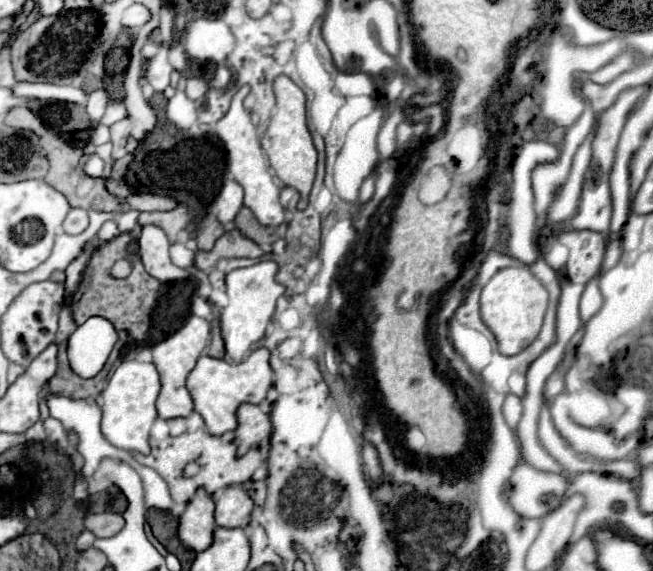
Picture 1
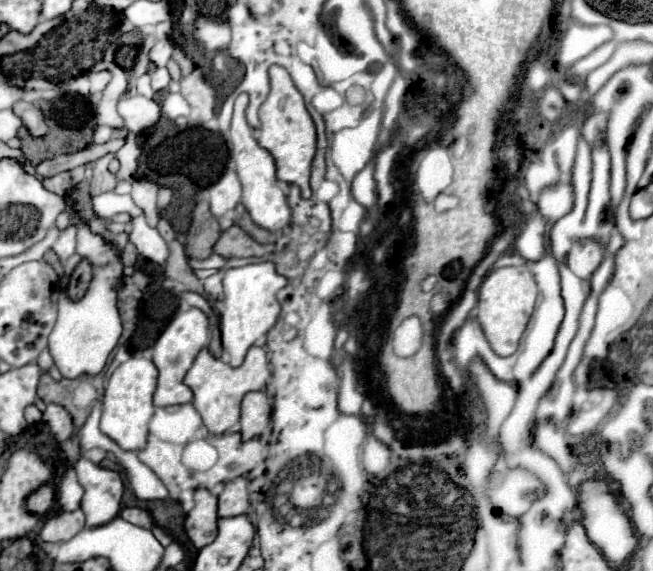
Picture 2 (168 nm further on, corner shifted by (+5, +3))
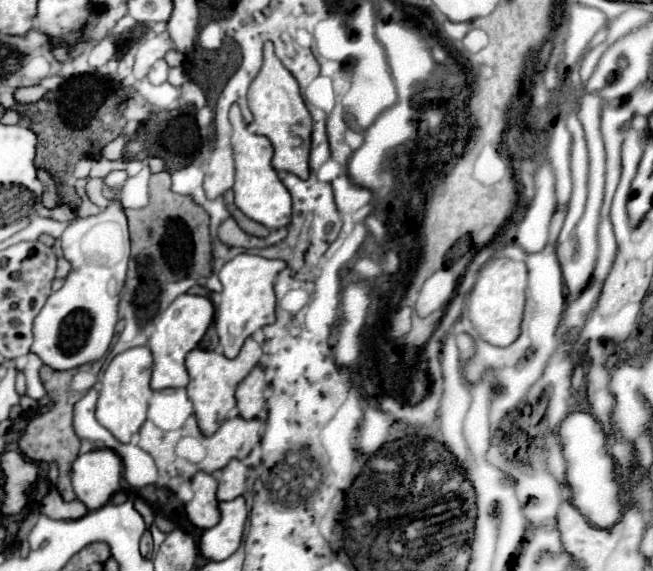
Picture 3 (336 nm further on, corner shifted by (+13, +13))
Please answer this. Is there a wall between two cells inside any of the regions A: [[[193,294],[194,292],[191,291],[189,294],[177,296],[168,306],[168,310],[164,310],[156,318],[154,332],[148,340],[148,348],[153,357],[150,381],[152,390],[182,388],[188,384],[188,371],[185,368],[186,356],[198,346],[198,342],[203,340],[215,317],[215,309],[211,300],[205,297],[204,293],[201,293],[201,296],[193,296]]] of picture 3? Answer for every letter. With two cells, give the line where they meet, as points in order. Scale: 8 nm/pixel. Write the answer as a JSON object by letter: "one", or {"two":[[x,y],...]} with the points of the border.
{"A":"one"}

